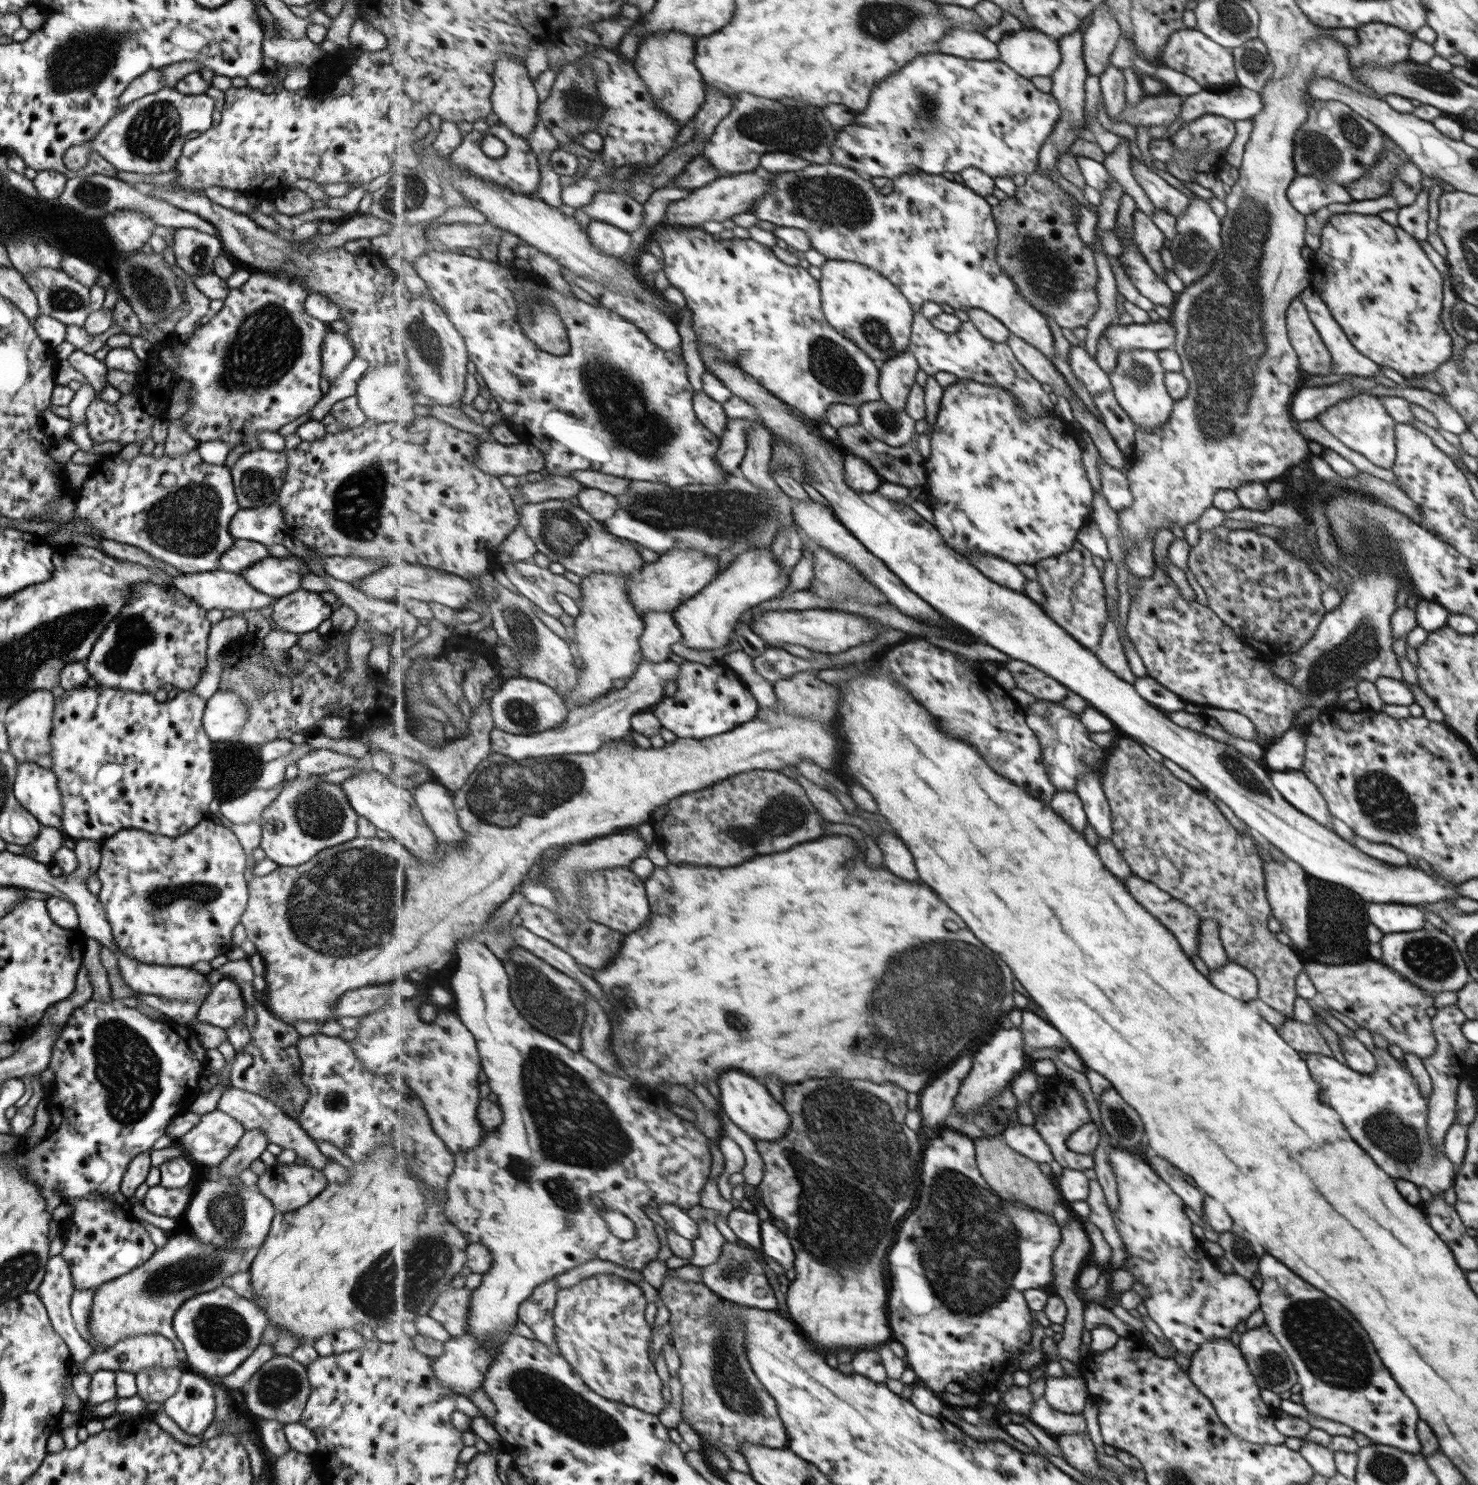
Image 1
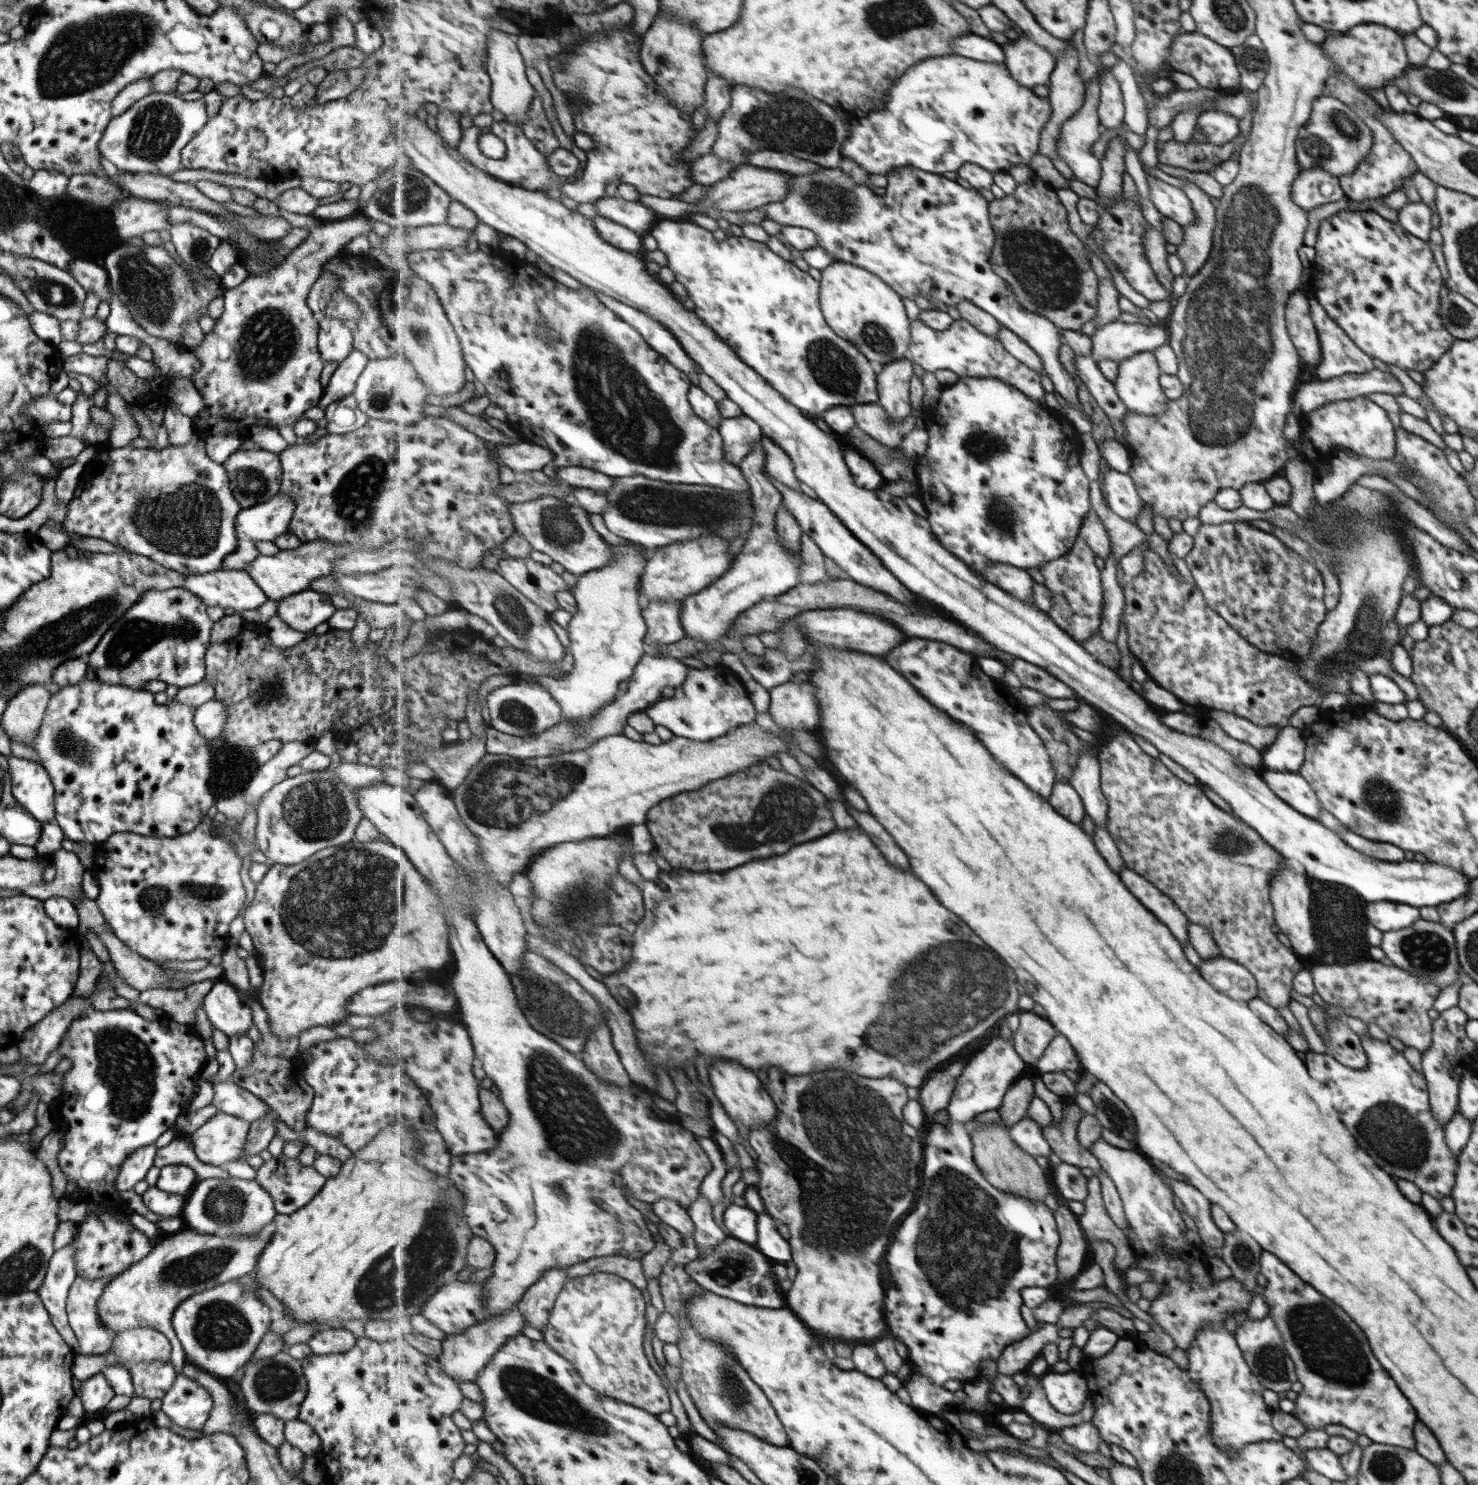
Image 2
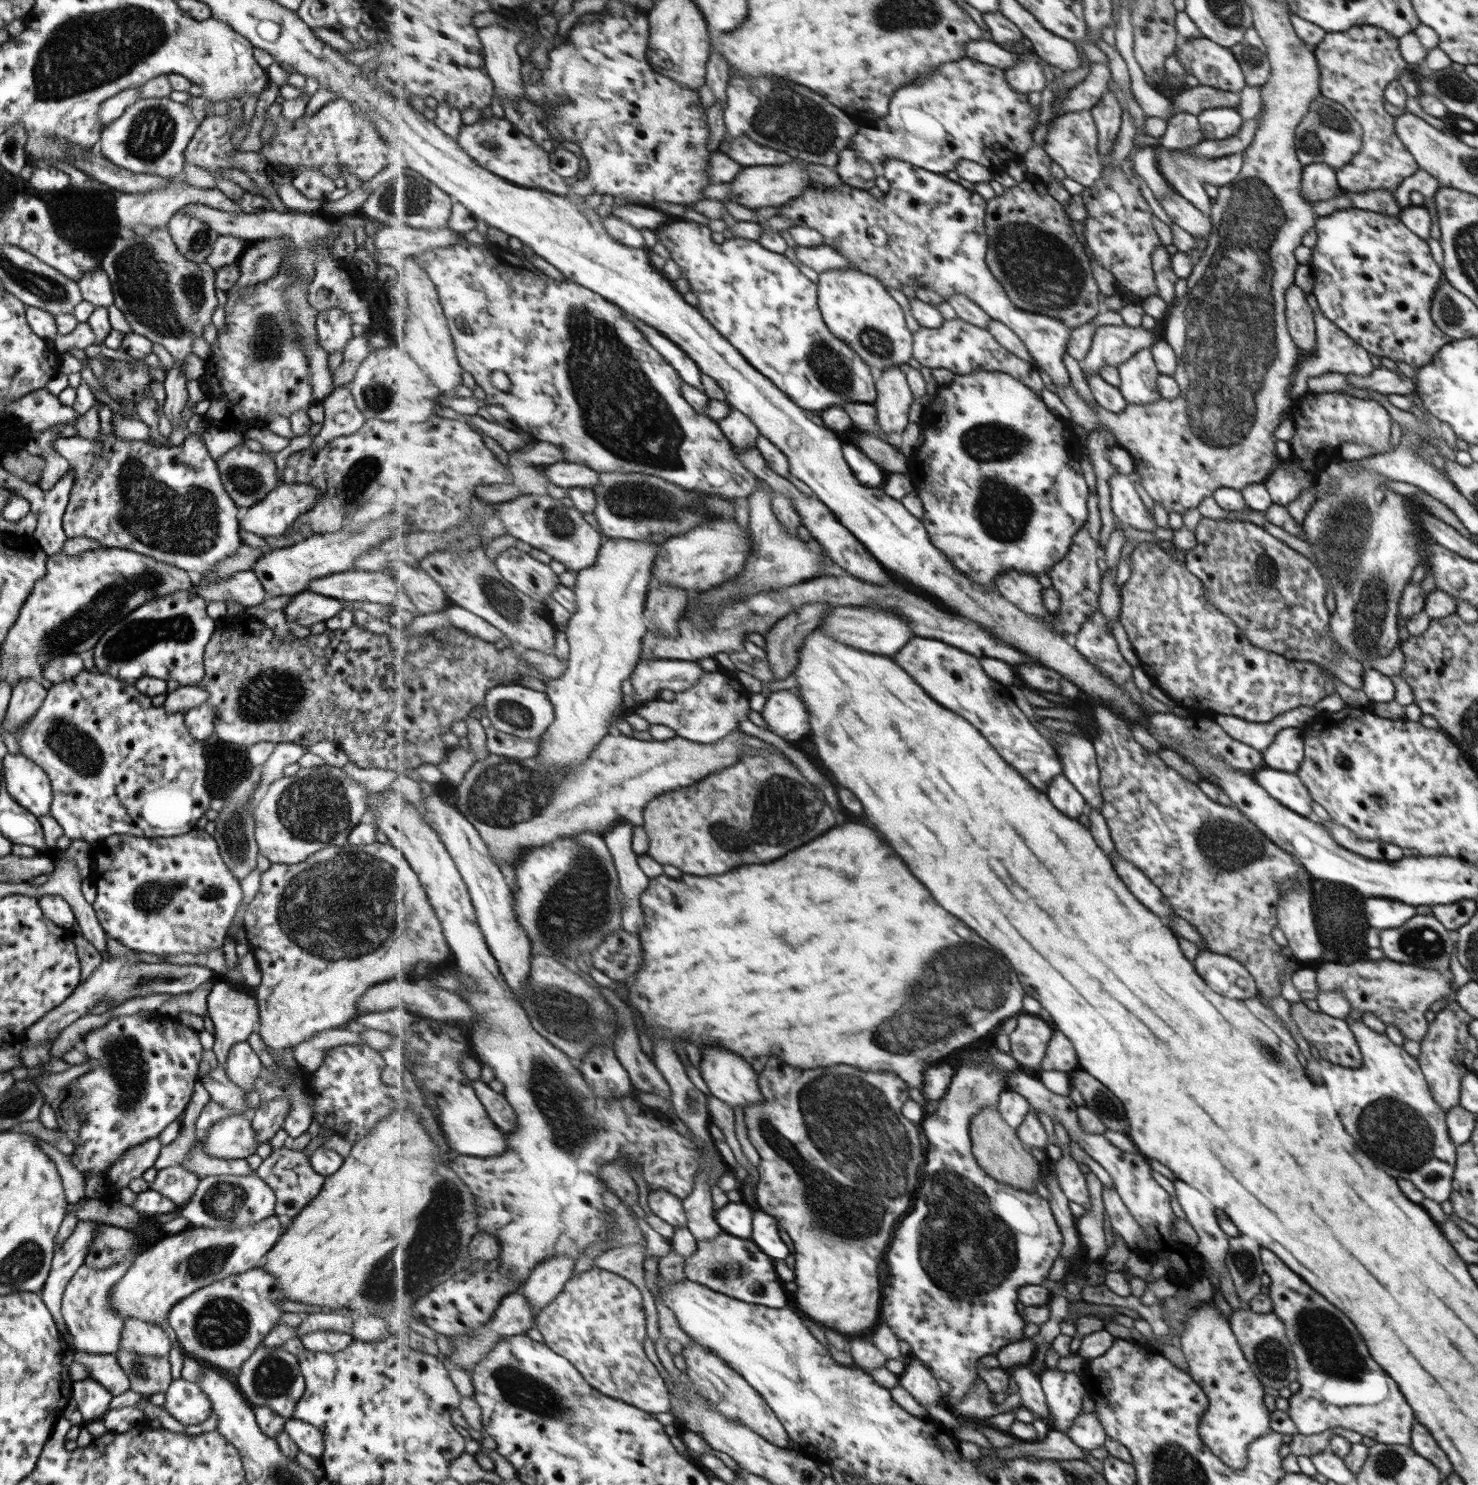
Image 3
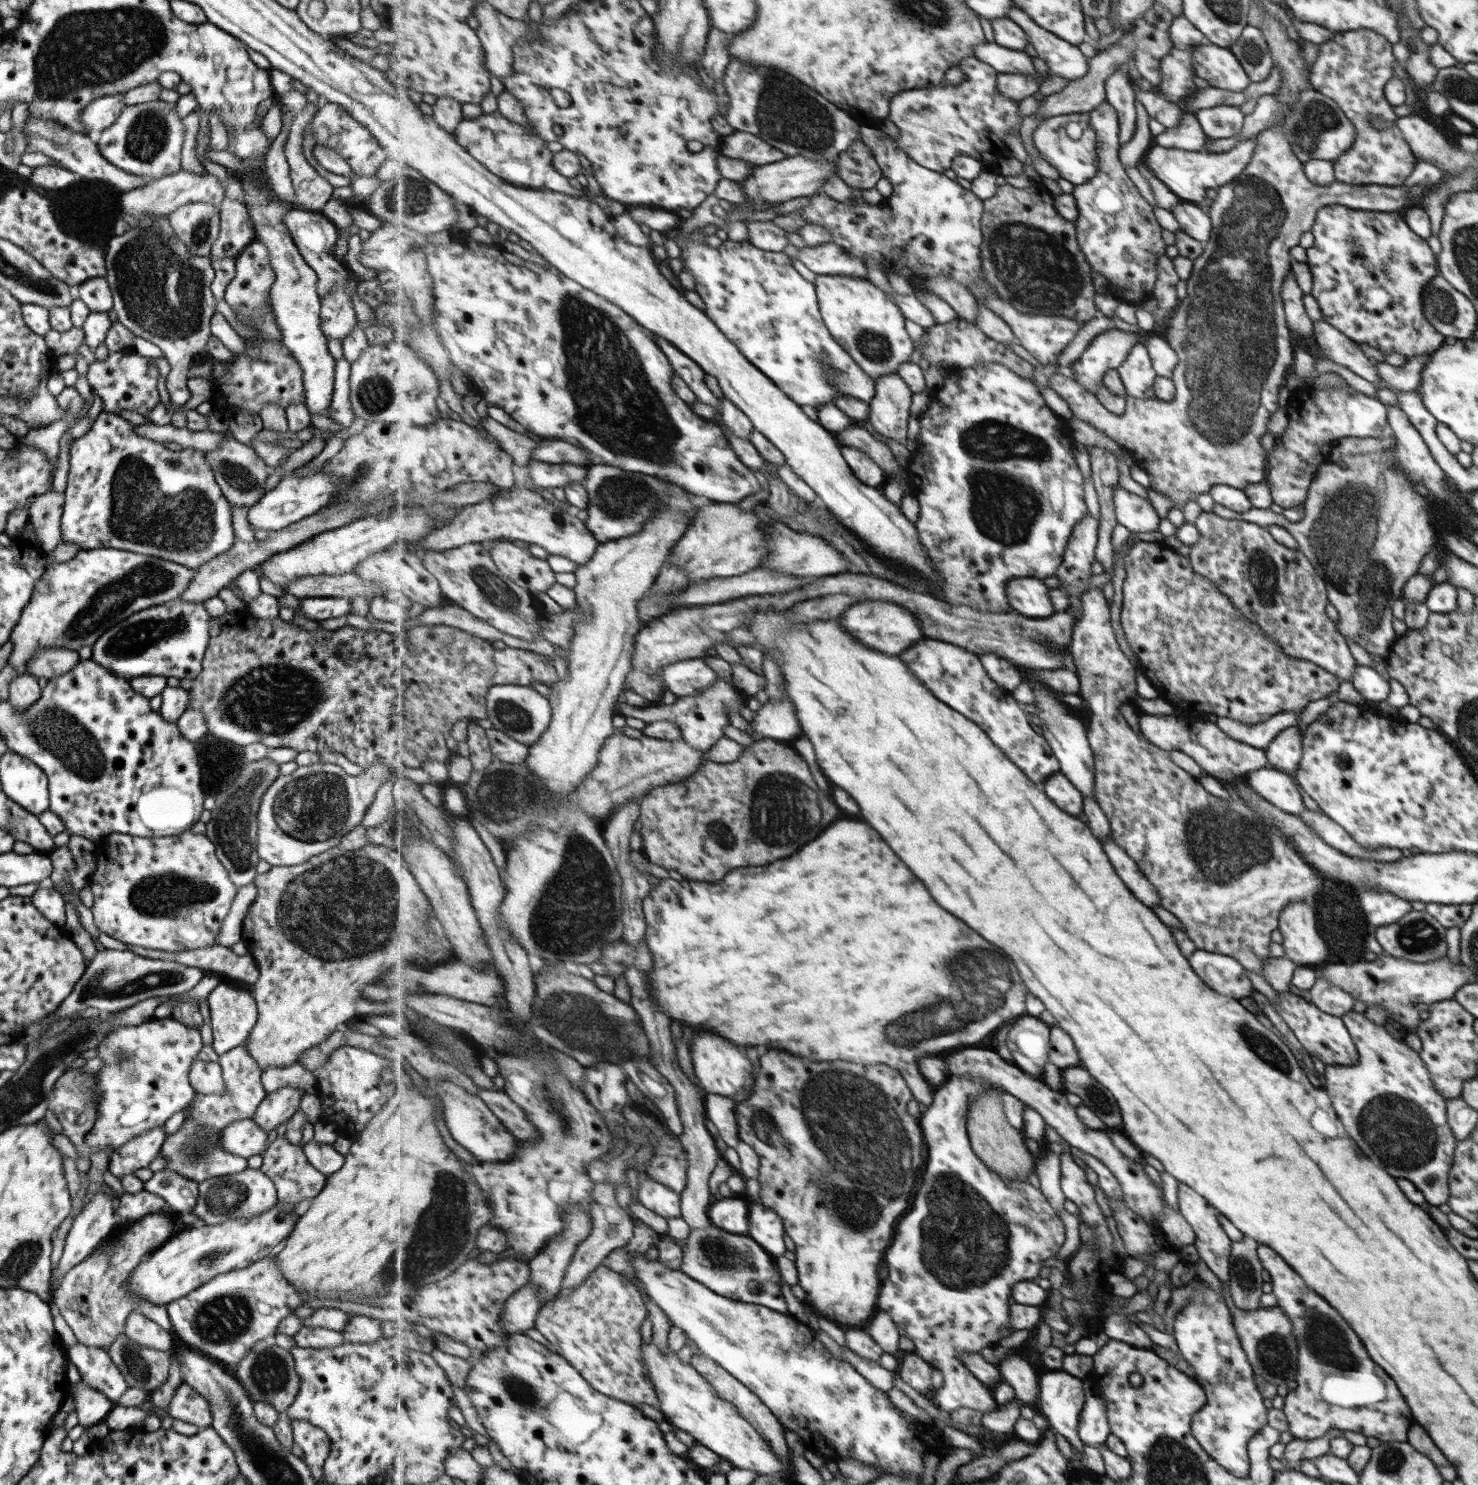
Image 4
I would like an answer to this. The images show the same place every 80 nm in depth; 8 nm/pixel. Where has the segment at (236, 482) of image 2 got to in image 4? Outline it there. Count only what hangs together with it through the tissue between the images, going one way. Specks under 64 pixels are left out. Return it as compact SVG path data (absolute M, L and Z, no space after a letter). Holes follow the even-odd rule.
M232 437L232 439L225 439L221 442L217 449L205 452L204 457L215 482L220 486L220 491L229 504L250 507L259 500L265 486L265 478L270 474L271 469L249 445L239 443Z

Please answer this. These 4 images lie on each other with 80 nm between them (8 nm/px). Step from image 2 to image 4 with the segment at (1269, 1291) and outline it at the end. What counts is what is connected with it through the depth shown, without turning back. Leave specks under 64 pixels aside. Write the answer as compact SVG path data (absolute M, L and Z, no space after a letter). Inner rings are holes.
M1267 1246L1257 1248L1258 1259L1262 1260L1263 1268L1267 1269L1266 1278L1271 1283L1271 1293L1276 1298L1276 1305L1295 1320L1295 1340L1299 1340L1299 1376L1294 1376L1295 1389L1288 1391L1283 1397L1283 1414L1287 1419L1288 1430L1293 1438L1301 1440L1318 1439L1329 1428L1351 1430L1363 1436L1373 1436L1383 1442L1405 1442L1411 1426L1411 1414L1403 1396L1397 1392L1393 1380L1369 1360L1363 1350L1361 1340L1353 1334L1349 1324L1333 1310L1321 1296L1309 1290L1303 1280Z

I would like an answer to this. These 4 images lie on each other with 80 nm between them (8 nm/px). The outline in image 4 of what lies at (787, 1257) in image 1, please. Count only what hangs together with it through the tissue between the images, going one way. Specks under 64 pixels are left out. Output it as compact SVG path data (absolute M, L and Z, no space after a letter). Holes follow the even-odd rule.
M760 1201L750 1207L749 1235L759 1241L774 1258L787 1252L785 1233L787 1234L785 1224L777 1212Z

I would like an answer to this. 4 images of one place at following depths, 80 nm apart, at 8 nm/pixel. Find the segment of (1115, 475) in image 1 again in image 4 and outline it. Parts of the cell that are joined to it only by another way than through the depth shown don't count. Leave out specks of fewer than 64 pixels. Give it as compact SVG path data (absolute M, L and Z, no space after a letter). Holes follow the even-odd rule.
M1115 483L1112 503L1115 521L1130 533L1150 533L1158 530L1160 519L1147 499L1128 492Z

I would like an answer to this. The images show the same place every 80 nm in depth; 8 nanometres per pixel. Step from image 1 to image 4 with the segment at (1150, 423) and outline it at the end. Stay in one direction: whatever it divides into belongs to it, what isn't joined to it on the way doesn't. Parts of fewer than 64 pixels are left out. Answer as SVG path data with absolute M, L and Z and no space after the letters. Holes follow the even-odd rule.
M1134 344L1126 359L1116 368L1126 396L1133 398L1153 398L1154 380L1157 373L1147 352L1146 345Z

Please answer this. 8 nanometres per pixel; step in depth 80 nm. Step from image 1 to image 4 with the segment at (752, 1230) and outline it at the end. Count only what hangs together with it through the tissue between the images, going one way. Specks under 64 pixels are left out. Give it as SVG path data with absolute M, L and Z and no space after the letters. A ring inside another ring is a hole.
M725 1197L714 1201L710 1208L710 1217L715 1226L739 1234L749 1235L750 1207L747 1201L735 1197Z

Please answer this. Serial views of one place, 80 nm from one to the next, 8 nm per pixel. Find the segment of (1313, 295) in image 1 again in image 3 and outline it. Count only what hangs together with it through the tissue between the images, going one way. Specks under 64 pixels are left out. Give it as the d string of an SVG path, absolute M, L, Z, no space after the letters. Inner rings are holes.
M1318 308L1312 312L1312 316L1316 335L1316 347L1313 356L1304 356L1302 362L1298 364L1298 372L1296 372L1294 388L1292 388L1295 398L1302 396L1307 391L1306 382L1308 378L1318 377L1328 372L1367 376L1373 369L1367 351L1353 342L1337 326L1334 326L1330 320L1327 320Z

